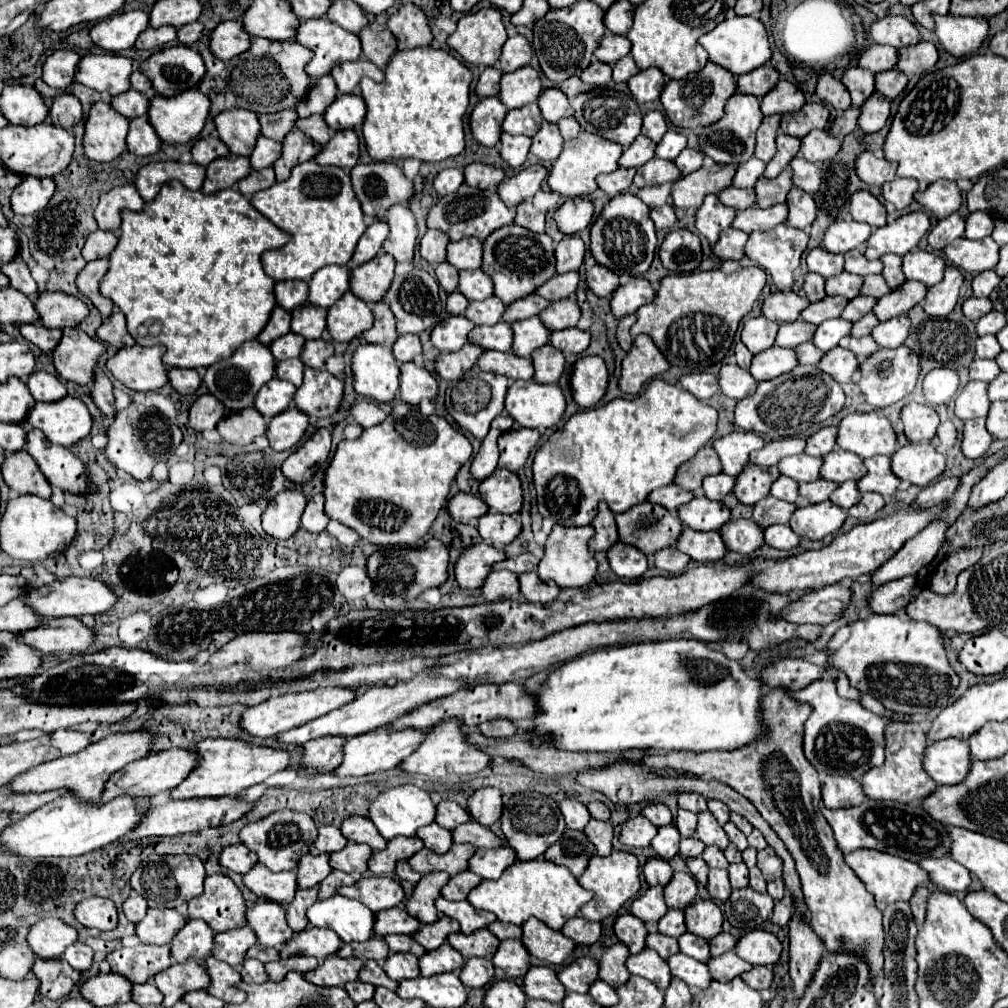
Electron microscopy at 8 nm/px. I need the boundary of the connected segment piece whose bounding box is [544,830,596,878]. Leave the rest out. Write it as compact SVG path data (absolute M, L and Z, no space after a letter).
M564 830L562 838L546 850L544 858L554 864L566 866L578 878L584 872L588 858L594 854L596 854L596 848L592 846L592 842L586 838L584 832Z

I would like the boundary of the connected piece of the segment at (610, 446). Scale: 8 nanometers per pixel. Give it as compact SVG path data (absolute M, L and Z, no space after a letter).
M660 378L648 382L646 390L634 400L616 398L604 406L572 414L534 456L532 472L538 512L562 526L586 526L596 516L600 500L606 500L612 512L624 512L644 502L652 490L668 486L674 480L676 468L688 462L714 436L716 420L718 412L712 406L692 398L678 384L668 384Z

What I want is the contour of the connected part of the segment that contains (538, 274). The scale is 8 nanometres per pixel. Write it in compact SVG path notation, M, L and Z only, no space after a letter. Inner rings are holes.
M508 224L500 230L494 230L484 240L484 262L480 270L488 274L494 282L494 296L498 296L504 304L510 304L522 296L532 294L538 286L542 286L548 278L556 274L554 270L554 244L546 234L534 234L524 230L522 226Z

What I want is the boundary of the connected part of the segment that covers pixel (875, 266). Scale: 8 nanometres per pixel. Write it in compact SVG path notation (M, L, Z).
M850 250L848 254L844 254L844 270L848 270L850 274L858 274L858 276L880 274L882 262L880 260L866 260L860 250Z

